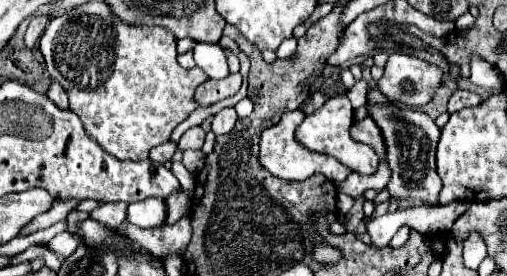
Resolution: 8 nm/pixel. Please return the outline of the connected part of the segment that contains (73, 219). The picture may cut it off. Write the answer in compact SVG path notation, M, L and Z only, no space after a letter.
M72 210L66 218L68 224L68 233L74 233L74 235L76 235L76 233L78 233L78 231L76 231L76 225L78 225L80 221L84 221L86 217L89 217L87 212Z

